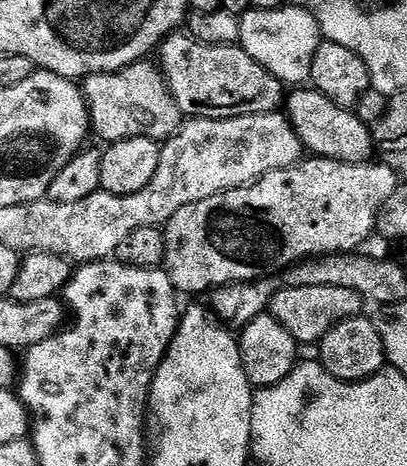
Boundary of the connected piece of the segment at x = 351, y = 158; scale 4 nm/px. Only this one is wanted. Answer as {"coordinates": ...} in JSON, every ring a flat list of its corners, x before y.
{"coordinates":[[314,88,292,89,285,102,285,113,299,133,304,147,312,155,349,164,370,162,376,157,377,147,372,127,366,126,348,107,333,104,333,100]]}

